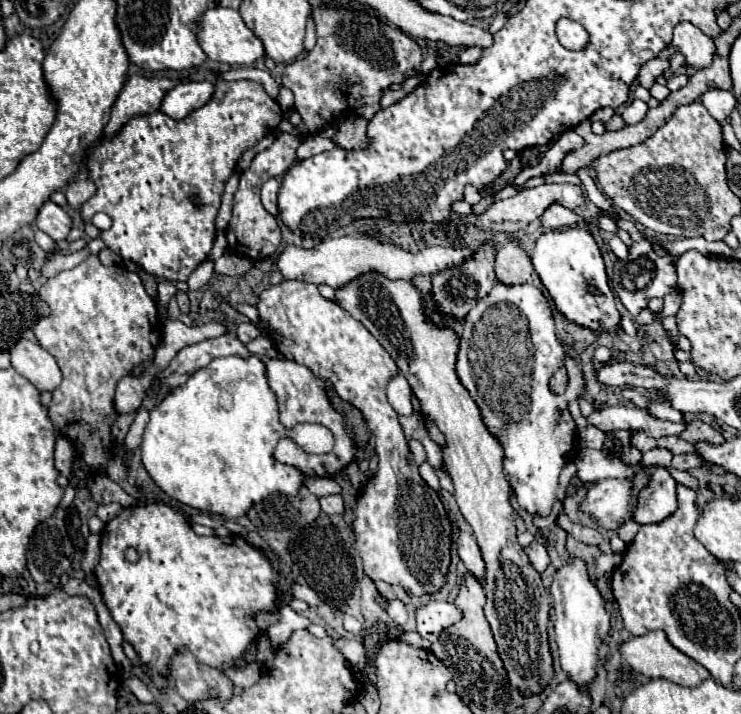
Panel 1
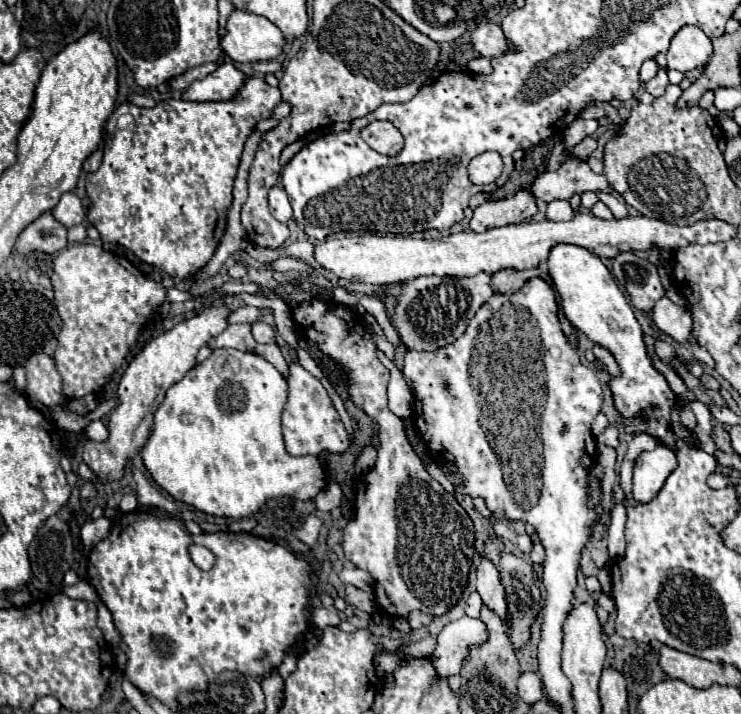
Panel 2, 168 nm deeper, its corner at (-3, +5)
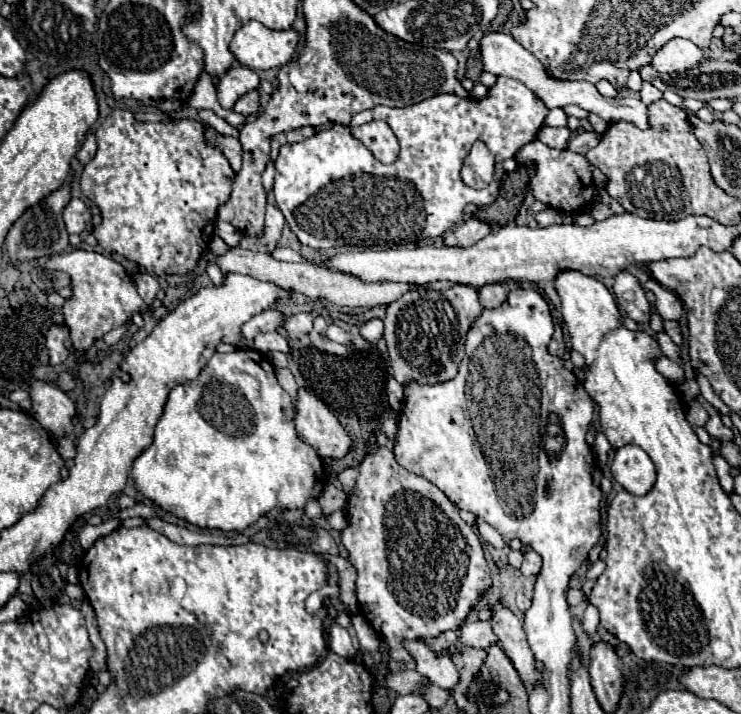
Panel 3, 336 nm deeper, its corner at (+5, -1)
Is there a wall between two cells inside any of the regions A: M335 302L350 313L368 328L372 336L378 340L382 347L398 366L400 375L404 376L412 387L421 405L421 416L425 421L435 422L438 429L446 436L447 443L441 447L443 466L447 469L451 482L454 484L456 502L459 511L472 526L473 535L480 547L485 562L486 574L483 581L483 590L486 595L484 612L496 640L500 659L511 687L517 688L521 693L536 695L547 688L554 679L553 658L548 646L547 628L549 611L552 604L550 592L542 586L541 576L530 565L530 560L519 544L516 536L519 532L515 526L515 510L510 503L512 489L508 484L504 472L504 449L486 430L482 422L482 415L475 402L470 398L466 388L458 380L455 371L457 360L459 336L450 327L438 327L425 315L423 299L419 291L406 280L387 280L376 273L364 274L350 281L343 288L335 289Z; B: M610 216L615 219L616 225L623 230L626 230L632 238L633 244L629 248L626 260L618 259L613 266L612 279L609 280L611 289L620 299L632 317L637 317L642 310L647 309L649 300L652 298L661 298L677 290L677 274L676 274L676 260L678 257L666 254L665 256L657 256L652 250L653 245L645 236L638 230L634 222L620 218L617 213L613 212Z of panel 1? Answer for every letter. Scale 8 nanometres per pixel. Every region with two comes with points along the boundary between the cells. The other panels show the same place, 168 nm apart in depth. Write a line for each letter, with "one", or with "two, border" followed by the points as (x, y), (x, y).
A: one
B: one

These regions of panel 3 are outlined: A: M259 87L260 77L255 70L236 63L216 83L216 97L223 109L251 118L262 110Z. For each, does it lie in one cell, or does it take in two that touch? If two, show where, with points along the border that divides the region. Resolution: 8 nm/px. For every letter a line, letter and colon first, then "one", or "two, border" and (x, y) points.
A: two, border (258, 89), (253, 88), (243, 94), (234, 103), (232, 110)

